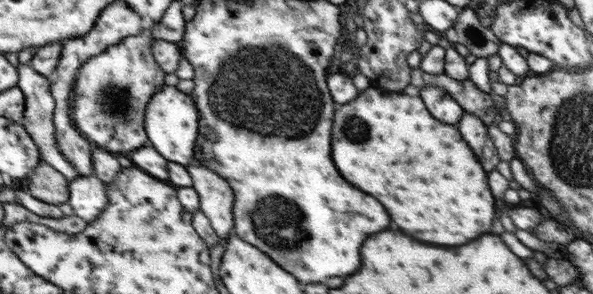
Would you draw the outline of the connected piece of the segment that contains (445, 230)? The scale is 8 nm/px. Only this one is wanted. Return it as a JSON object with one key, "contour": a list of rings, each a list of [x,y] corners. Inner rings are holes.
{"contour":[[[364,89],[346,105],[339,105],[334,111],[334,165],[338,165],[338,173],[342,173],[350,185],[378,197],[402,233],[414,239],[440,239],[424,243],[462,245],[490,231],[494,197],[488,191],[486,173],[452,125],[432,119],[418,97],[388,91]]]}

